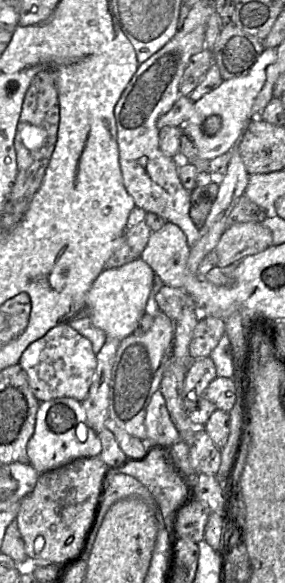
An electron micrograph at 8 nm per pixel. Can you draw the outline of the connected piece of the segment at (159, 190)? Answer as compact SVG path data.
M198 26L191 32L178 30L177 33L155 54L141 63L134 76L123 91L114 110L117 127L117 142L119 149L119 163L124 185L134 199L136 207L147 213L155 213L173 223L184 232L189 247L199 238L199 228L193 223L190 215L190 191L186 190L178 177L178 158L165 155L159 147L159 128L157 121L160 116L168 112L180 94L180 83L190 58L205 47L206 26Z

